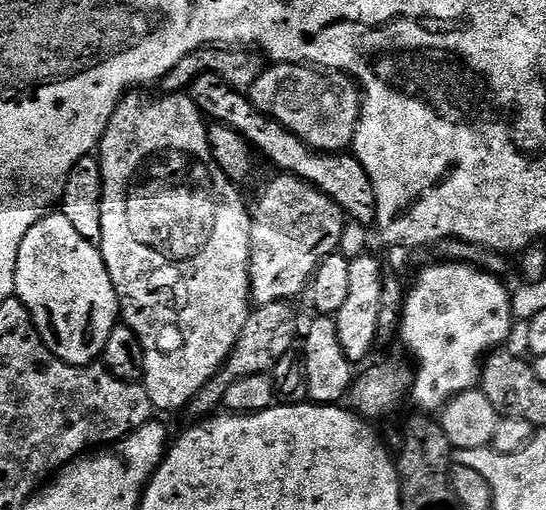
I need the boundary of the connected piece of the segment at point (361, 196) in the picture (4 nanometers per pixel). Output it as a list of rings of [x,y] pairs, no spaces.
[[[203,73],[194,78],[189,86],[189,96],[204,118],[226,125],[229,129],[236,129],[248,145],[260,154],[267,153],[268,159],[279,168],[279,171],[308,181],[325,196],[332,197],[350,220],[359,221],[368,227],[375,225],[377,199],[373,183],[365,167],[350,152],[320,153],[318,149],[311,148],[297,134],[290,133],[280,121],[275,121],[256,109],[246,92],[233,88],[224,77],[219,77],[216,73]]]

